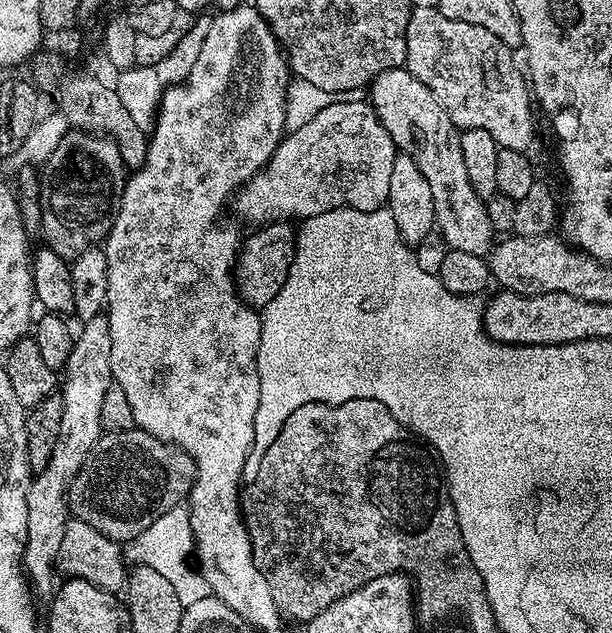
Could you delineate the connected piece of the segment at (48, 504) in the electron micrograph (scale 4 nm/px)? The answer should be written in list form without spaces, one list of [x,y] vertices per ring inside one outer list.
[[[107,317],[92,318],[89,322],[79,327],[72,343],[70,360],[64,365],[62,371],[62,397],[64,400],[64,411],[62,412],[62,432],[58,432],[54,452],[46,464],[46,468],[39,471],[33,477],[28,495],[26,496],[26,540],[24,541],[24,572],[28,575],[31,589],[37,595],[51,595],[54,590],[52,577],[57,577],[56,557],[58,547],[62,544],[62,535],[66,533],[66,524],[70,521],[68,508],[68,489],[78,476],[78,468],[82,468],[82,460],[94,448],[94,444],[100,439],[102,427],[100,425],[100,413],[102,412],[102,399],[106,396],[106,388],[113,386],[112,369],[110,368],[110,328]]]

